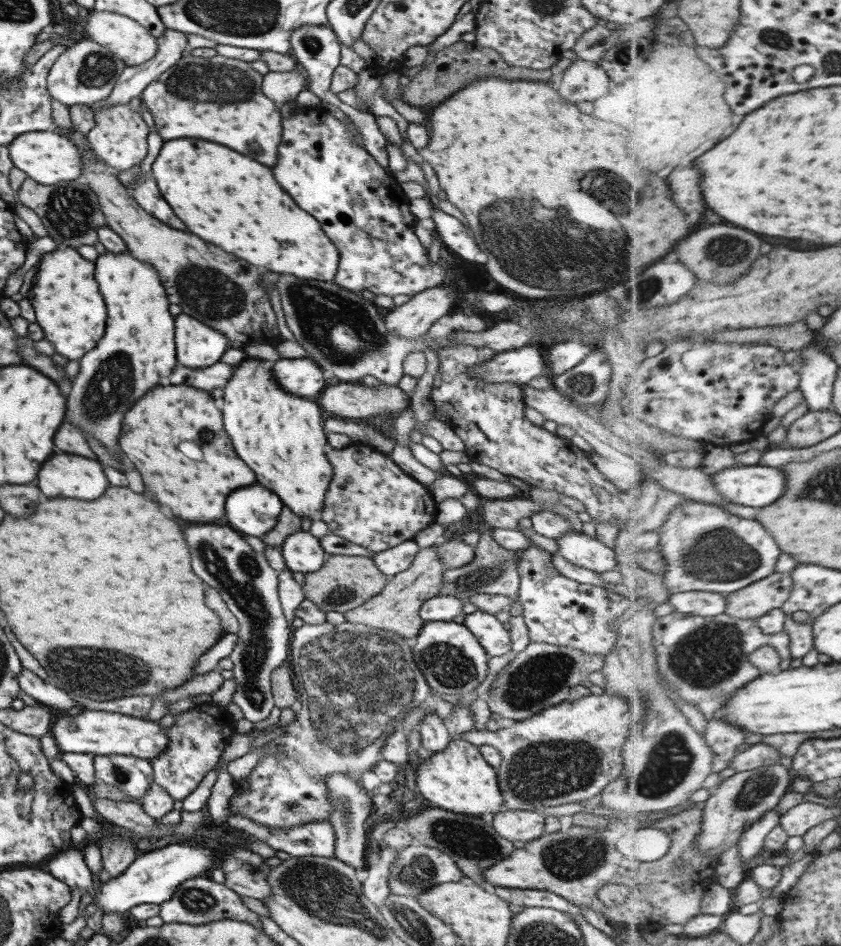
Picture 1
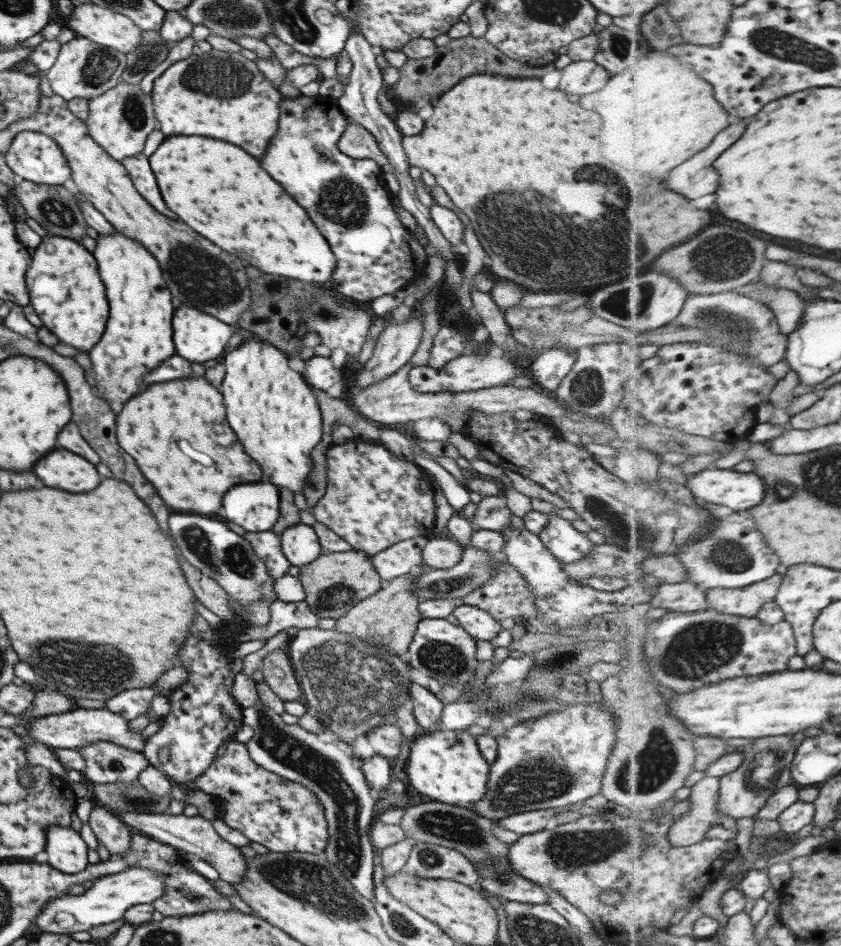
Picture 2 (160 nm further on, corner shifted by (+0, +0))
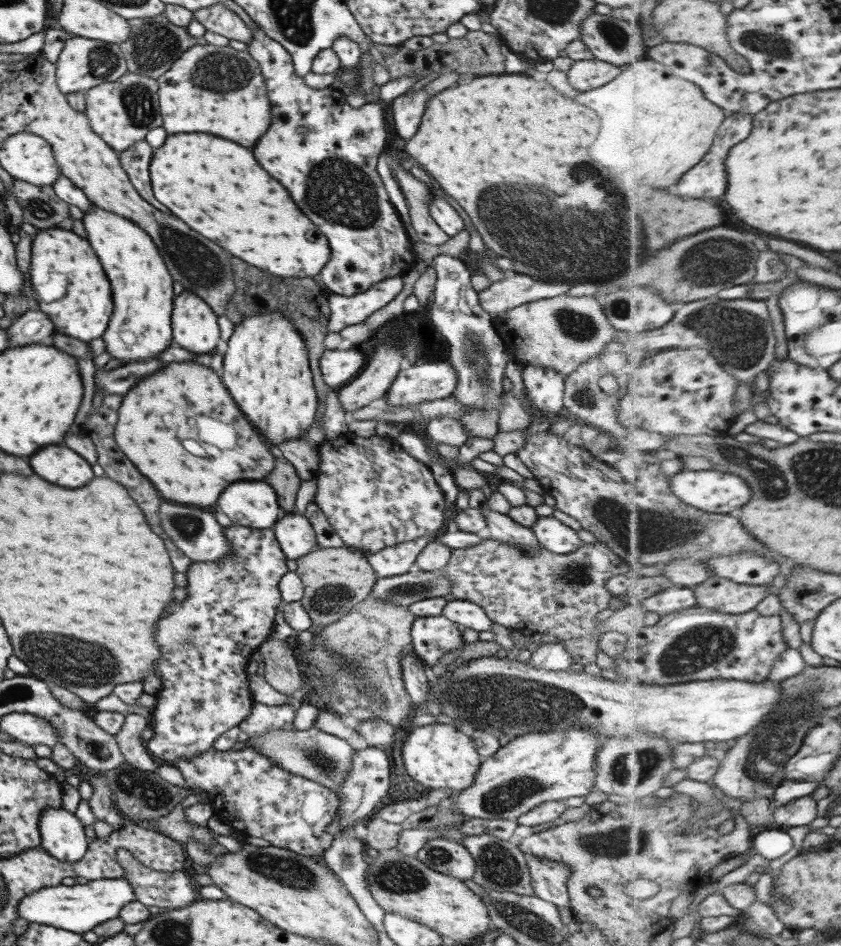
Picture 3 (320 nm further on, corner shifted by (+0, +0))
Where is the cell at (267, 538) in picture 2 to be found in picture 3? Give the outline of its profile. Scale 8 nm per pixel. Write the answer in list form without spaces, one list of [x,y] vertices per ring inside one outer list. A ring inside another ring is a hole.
[[[231,523],[222,527],[222,534],[224,534],[226,541],[230,544],[232,555],[217,562],[192,562],[184,572],[185,580],[187,581],[185,598],[181,602],[171,602],[165,608],[165,614],[161,614],[161,622],[157,622],[157,628],[153,632],[153,640],[159,646],[159,658],[153,664],[152,674],[155,677],[159,677],[159,681],[163,684],[160,684],[159,690],[157,690],[157,694],[154,696],[155,706],[152,707],[153,712],[151,712],[151,718],[148,723],[154,734],[149,740],[144,742],[144,747],[151,758],[162,763],[173,765],[177,761],[188,761],[191,757],[196,757],[198,754],[204,753],[207,749],[212,748],[212,744],[218,736],[221,736],[229,728],[238,726],[241,721],[249,716],[253,700],[248,689],[245,666],[250,661],[251,654],[273,634],[271,627],[274,625],[275,608],[277,608],[277,604],[281,601],[278,582],[281,576],[288,571],[287,567],[285,567],[285,555],[279,548],[278,542],[274,537],[274,532],[272,529],[250,529],[237,523]]]

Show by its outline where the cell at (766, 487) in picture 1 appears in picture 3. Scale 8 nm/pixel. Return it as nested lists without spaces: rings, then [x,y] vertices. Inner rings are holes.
[[[688,470],[669,476],[669,479],[671,490],[683,502],[707,512],[729,514],[751,500],[749,484],[735,474],[723,474],[717,470]]]

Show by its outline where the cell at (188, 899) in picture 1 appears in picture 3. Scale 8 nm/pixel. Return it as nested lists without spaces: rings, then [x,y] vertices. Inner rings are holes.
[[[125,849],[116,851],[116,861],[120,863],[124,870],[121,877],[128,880],[128,883],[132,886],[134,900],[145,906],[157,906],[161,910],[169,910],[183,908],[195,901],[202,900],[198,896],[198,886],[193,878],[183,871],[159,872],[151,870],[136,861],[134,856],[130,855]]]

